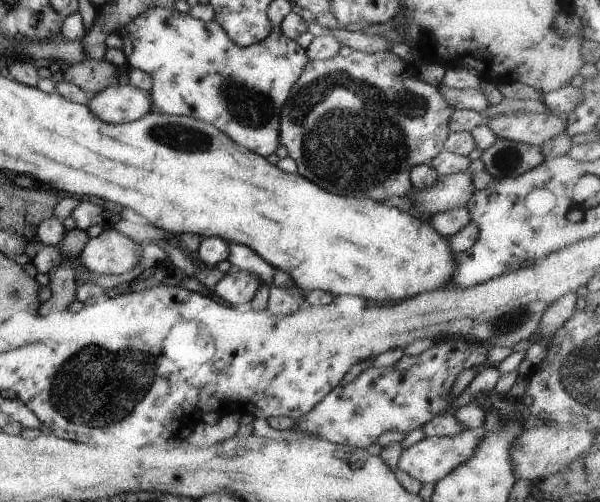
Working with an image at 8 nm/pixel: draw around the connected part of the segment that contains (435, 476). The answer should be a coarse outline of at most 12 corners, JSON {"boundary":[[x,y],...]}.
{"boundary":[[482,430],[425,436],[398,469],[437,483],[475,453]]}

